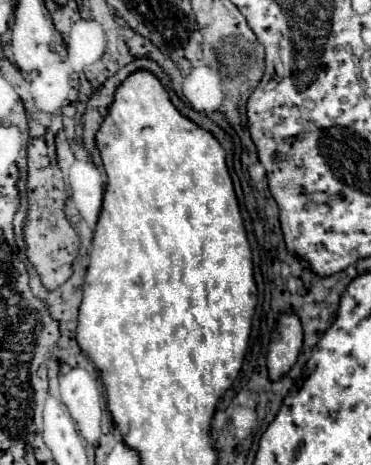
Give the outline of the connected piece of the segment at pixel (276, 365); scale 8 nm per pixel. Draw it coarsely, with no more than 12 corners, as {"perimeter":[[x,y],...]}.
{"perimeter":[[295,313],[279,315],[267,351],[271,379],[291,369],[303,345]]}

